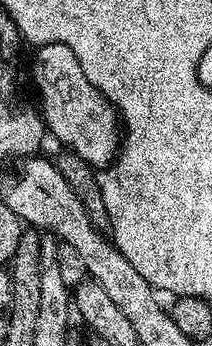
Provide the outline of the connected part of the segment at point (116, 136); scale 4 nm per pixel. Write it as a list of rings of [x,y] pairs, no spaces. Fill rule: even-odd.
[[[44,43],[36,51],[39,52],[31,67],[31,79],[39,94],[37,106],[50,138],[52,135],[60,139],[64,148],[83,158],[94,169],[114,163],[121,146],[121,120],[115,106],[87,80],[85,73],[81,73],[81,65],[69,45]]]

